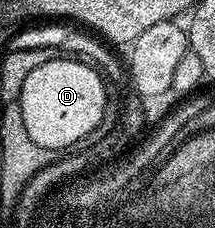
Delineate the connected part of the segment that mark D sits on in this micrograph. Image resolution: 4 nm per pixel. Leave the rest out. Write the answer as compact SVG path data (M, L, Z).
M60 57L39 65L29 73L21 89L18 105L29 137L33 137L33 141L45 149L63 153L67 147L97 129L108 102L109 91L104 76L78 58Z

